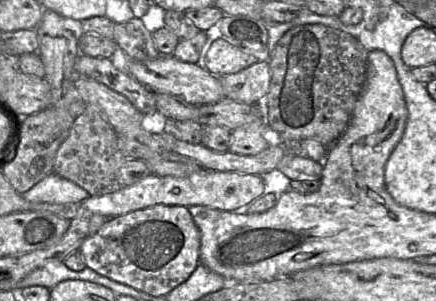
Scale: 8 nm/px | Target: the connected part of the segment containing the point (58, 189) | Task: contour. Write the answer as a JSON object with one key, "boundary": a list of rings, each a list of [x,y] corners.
{"boundary":[[[52,172],[22,194],[29,202],[82,203],[90,194],[76,183]]]}

